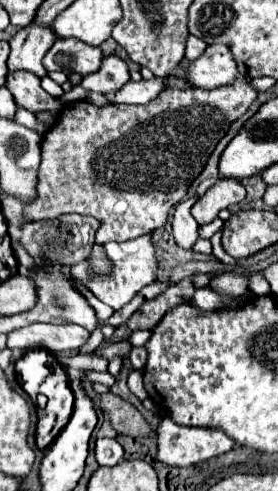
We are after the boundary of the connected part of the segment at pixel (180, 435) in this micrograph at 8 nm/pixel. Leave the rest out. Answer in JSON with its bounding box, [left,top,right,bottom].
[157,418,233,466]

